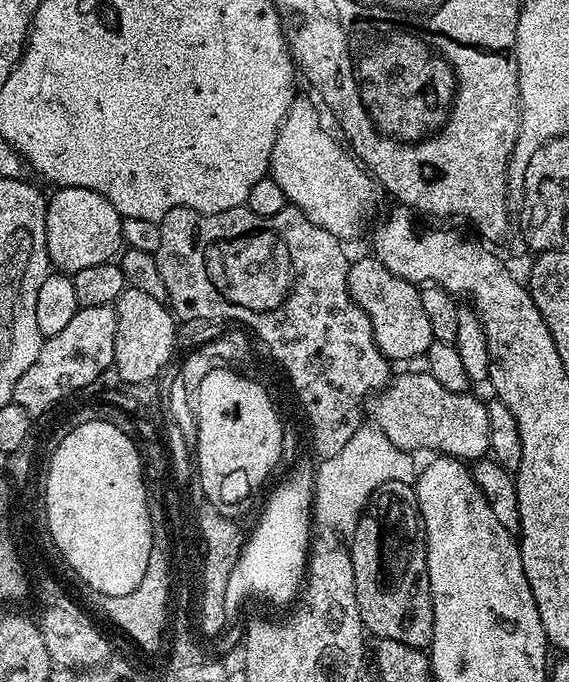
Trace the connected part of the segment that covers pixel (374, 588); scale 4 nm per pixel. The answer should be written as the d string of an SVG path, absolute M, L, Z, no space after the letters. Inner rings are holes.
M397 480L378 486L378 490L364 510L364 515L356 524L356 529L351 532L350 540L352 540L350 555L354 566L356 601L365 629L371 635L373 632L373 637L382 640L406 642L406 646L427 649L432 643L434 614L428 577L428 546L415 487Z

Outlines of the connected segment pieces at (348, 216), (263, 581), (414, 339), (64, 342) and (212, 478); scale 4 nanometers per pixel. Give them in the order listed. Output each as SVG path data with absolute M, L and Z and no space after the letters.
M293 99L270 154L270 175L274 182L278 182L278 186L282 186L282 194L286 194L291 207L302 210L302 214L306 214L310 222L322 226L322 230L330 230L330 234L334 234L342 242L348 242L351 236L359 234L364 219L371 214L372 207L376 204L378 184L363 163L320 125L321 109L317 108L308 100Z
M294 470L278 485L270 494L264 510L249 533L243 550L235 563L233 573L226 582L225 607L230 620L236 618L242 604L247 598L256 595L274 604L289 605L299 593L301 584L307 571L307 557L309 555L312 537L310 530L314 525L314 501L315 501L315 471Z
M367 254L361 260L353 259L348 265L348 292L354 302L370 318L374 330L374 342L378 350L389 360L412 360L415 356L423 357L432 344L430 322L426 310L422 307L420 288L406 278L386 270L382 261L375 255Z
M111 304L80 308L69 324L53 336L47 337L34 358L34 366L18 378L12 403L22 406L34 418L43 417L63 396L92 384L104 371L113 367L116 310Z
M227 366L215 367L209 367L203 373L205 376L196 388L194 408L200 412L200 421L194 424L194 443L200 454L202 483L209 488L210 496L216 500L217 506L234 510L235 506L230 503L232 500L240 500L240 495L249 491L256 496L261 491L260 487L271 478L272 471L279 466L280 455L284 452L284 424L267 390L258 381L251 380L248 377L251 375L241 374Z

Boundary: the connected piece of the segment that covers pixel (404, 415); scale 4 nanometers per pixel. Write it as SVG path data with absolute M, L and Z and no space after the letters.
M426 370L398 376L389 379L387 386L370 400L375 427L380 428L394 446L409 454L441 452L465 462L483 460L489 455L490 414L483 399L480 401L468 392L446 390L446 386L434 382Z

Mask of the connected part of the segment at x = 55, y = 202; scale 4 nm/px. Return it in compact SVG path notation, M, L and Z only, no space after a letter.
M56 188L53 196L47 197L46 210L46 250L48 263L57 273L71 274L78 270L86 270L86 266L98 266L109 263L112 256L122 247L122 217L120 211L102 194L85 188Z

